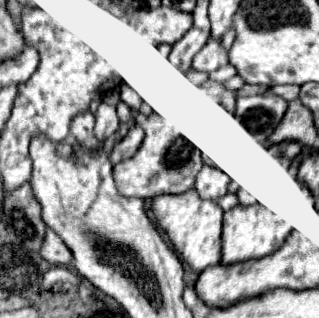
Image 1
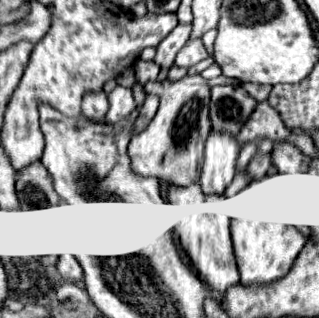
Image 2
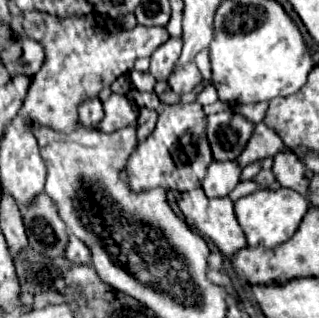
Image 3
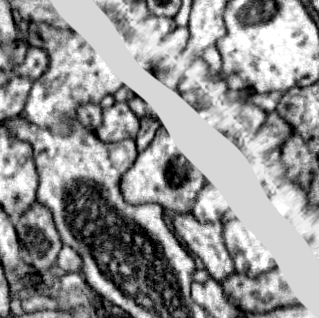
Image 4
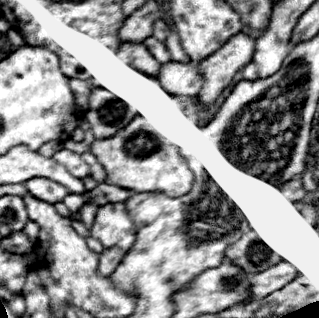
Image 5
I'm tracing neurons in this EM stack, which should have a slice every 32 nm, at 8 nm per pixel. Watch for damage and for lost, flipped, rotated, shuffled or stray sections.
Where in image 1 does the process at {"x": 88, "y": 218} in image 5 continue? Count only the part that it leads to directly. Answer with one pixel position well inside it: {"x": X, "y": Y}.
{"x": 164, "y": 167}

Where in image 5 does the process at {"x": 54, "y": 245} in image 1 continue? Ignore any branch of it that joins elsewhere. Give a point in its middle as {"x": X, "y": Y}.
{"x": 293, "y": 190}

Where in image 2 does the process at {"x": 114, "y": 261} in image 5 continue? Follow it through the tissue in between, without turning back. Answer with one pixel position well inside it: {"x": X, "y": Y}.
{"x": 95, "y": 105}

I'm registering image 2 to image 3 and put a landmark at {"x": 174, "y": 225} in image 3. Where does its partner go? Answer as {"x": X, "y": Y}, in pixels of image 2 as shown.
{"x": 170, "y": 250}

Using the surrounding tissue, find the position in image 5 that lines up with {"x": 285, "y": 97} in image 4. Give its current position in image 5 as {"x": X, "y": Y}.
{"x": 72, "y": 75}

